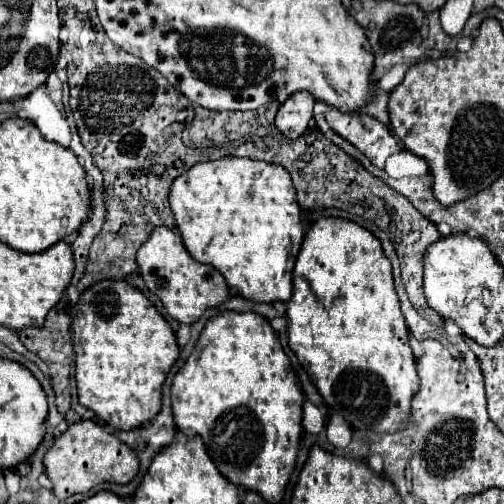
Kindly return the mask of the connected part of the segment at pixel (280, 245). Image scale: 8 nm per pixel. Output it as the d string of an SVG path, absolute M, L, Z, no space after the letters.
M226 156L214 162L192 166L190 172L178 176L168 196L176 230L180 232L190 256L202 264L212 264L240 296L254 302L286 302L292 296L292 270L304 230L300 224L300 206L288 172L274 162Z

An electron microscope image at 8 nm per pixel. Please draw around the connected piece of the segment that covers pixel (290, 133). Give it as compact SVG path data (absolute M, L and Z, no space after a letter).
M308 92L292 94L276 114L278 130L288 138L302 136L312 118L312 106L314 106L314 98Z

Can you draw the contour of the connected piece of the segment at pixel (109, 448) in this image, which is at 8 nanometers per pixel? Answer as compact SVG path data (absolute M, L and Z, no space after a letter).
M80 420L54 438L44 456L44 470L54 486L54 496L62 500L74 492L88 492L100 482L130 482L138 472L138 458L124 442L120 442L114 434L108 434L98 422Z

